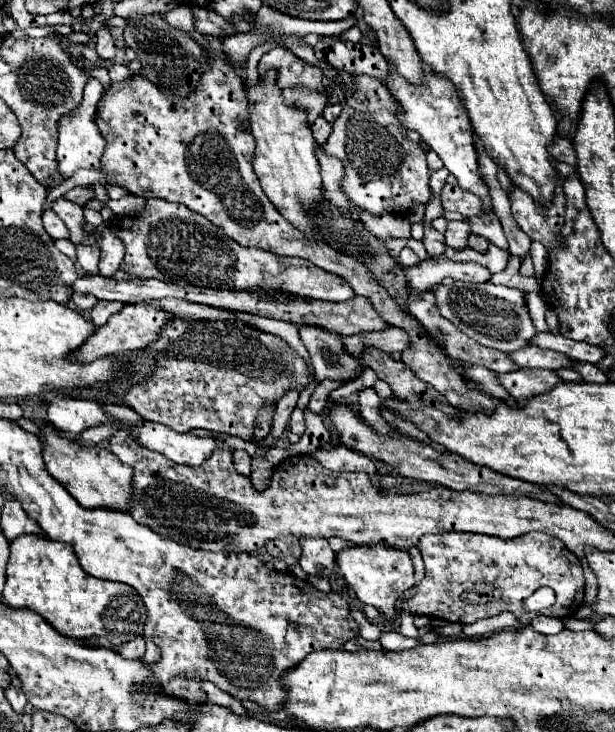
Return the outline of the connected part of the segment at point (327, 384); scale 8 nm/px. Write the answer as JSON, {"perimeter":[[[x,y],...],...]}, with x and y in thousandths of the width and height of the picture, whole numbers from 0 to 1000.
{"perimeter":[[[525,519],[525,522],[519,522],[515,530],[512,530],[509,538],[506,538],[502,557],[506,557],[509,563],[522,566],[522,563],[528,560],[528,555],[532,555],[532,541],[535,541],[535,536],[545,533],[545,530],[551,530],[551,527],[558,527],[561,522],[564,522],[564,519]]]}

